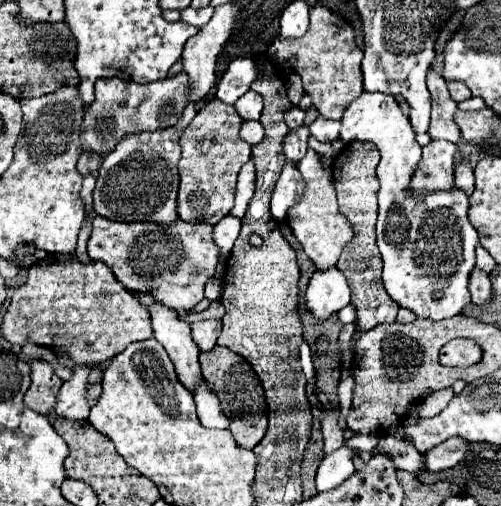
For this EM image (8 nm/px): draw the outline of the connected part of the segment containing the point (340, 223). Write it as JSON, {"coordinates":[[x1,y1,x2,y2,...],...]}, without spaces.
{"coordinates":[[310,149,306,153,306,157,300,161,298,169,308,187,302,195,302,201,288,211,288,225,292,227,296,239,304,247,306,255,310,255,310,259,314,261,316,269,328,269,328,267,336,265,342,247,348,243,348,239,352,239,352,229,350,229,348,221,344,219,344,215,340,215,340,211,338,211,334,179,318,163,318,153,314,149]]}

